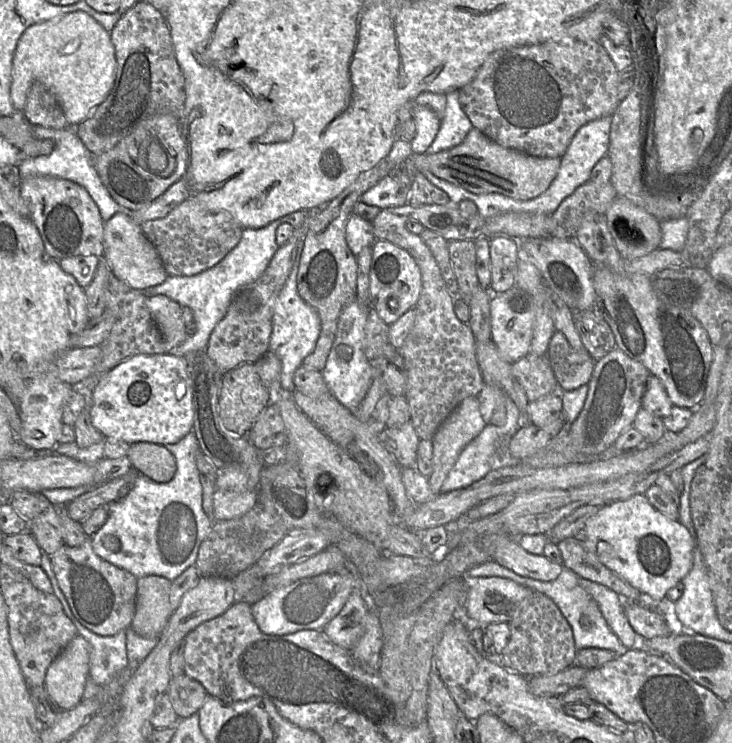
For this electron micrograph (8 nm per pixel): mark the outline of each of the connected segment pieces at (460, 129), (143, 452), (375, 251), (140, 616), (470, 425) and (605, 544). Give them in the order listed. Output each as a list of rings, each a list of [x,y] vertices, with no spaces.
[[[458,90],[446,94],[423,92],[415,100],[433,110],[441,121],[435,139],[423,153],[426,157],[459,145],[474,127],[460,105]]]
[[[134,443],[130,445],[127,457],[135,471],[158,483],[169,482],[177,471],[175,457],[163,445]]]
[[[376,240],[372,246],[369,297],[371,307],[376,310],[378,316],[388,325],[395,323],[416,306],[421,289],[420,268],[411,254],[387,240]]]
[[[155,575],[137,580],[136,610],[131,628],[140,636],[153,638],[163,632],[173,613],[171,585],[172,581]]]
[[[476,396],[465,398],[441,424],[432,438],[433,469],[427,477],[432,492],[441,492],[443,482],[458,456],[482,428]]]
[[[644,494],[601,506],[574,538],[584,541],[604,566],[655,600],[664,599],[667,592],[687,575],[693,565],[694,541],[687,528],[678,519],[671,520],[659,512]]]

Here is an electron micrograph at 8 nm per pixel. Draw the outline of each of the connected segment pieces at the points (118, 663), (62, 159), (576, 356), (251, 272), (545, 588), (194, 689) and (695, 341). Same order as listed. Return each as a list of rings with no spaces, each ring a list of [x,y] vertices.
[[[42,552],[40,567],[45,571],[53,588],[53,594],[60,601],[65,614],[77,628],[78,635],[90,644],[90,677],[99,686],[107,685],[118,673],[128,665],[126,630],[115,635],[102,636],[93,634],[73,614],[69,603],[61,590],[52,567],[50,555]]]
[[[32,126],[32,131],[36,140],[52,139],[55,142],[55,147],[48,155],[41,155],[20,161],[18,169],[22,180],[27,177],[50,176],[77,183],[89,193],[97,205],[104,222],[110,220],[118,211],[124,210],[111,197],[110,193],[103,185],[95,168],[95,156],[84,146],[76,134],[74,127],[55,130],[41,126]]]
[[[557,330],[549,341],[547,356],[563,392],[577,389],[590,381],[596,360],[588,351],[575,350]]]
[[[300,210],[287,214],[262,228],[244,229],[238,245],[232,249],[218,264],[192,276],[172,276],[157,286],[143,290],[146,297],[164,295],[189,307],[193,311],[197,330],[188,336],[178,347],[171,350],[171,355],[185,354],[205,350],[216,325],[225,316],[233,293],[240,287],[256,281],[266,270],[279,246],[276,243],[276,230],[282,223],[289,223],[294,228],[300,227],[315,210]]]
[[[495,561],[486,562],[469,568],[466,575],[470,578],[480,577],[502,577],[513,580],[529,589],[541,592],[548,596],[560,609],[561,613],[571,626],[573,639],[577,650],[584,648],[600,648],[615,652],[618,656],[624,655],[628,649],[621,644],[619,638],[609,627],[604,618],[597,602],[594,598],[581,586],[580,576],[568,567],[563,567],[558,579],[549,582],[542,582],[534,578],[527,578],[518,575],[496,563]]]
[[[184,673],[170,680],[166,694],[179,719],[198,713],[209,696],[201,683]]]
[[[658,248],[640,258],[623,260],[621,271],[594,265],[594,288],[598,299],[597,309],[610,326],[615,345],[632,359],[641,362],[652,376],[661,381],[674,406],[694,410],[704,398],[713,360],[713,345],[701,323],[690,312],[670,302],[651,282],[653,274],[681,265],[683,257],[679,251]]]

